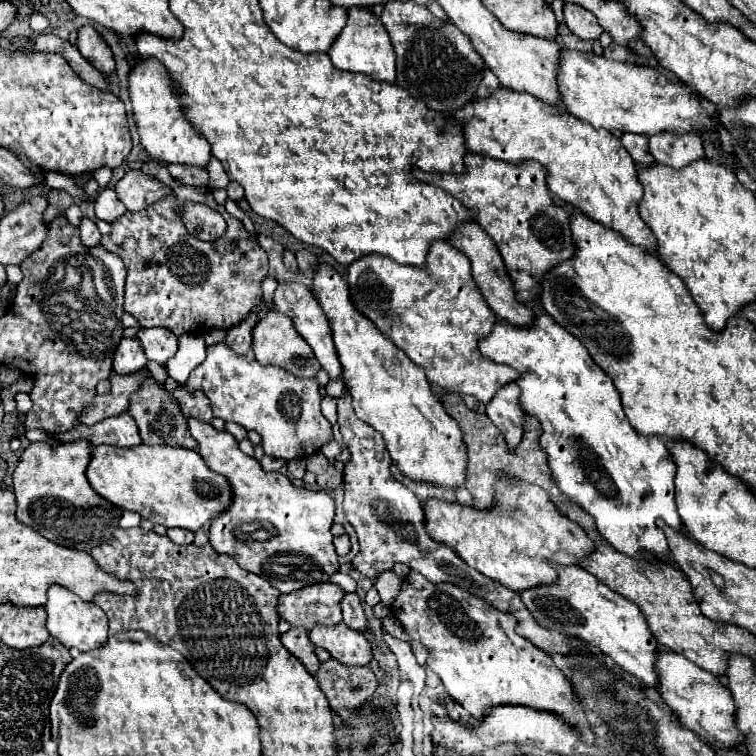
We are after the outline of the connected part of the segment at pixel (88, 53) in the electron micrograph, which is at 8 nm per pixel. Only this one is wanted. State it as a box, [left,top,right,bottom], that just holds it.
[77,26,115,74]

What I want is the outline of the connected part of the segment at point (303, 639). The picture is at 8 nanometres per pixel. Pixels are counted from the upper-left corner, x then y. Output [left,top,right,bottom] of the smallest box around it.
[281,628,321,676]

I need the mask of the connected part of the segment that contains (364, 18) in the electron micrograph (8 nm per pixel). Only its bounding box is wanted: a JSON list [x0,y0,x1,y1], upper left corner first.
[329,8,395,82]

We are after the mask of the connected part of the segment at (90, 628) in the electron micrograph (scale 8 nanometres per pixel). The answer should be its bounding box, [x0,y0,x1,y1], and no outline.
[47,586,107,652]

